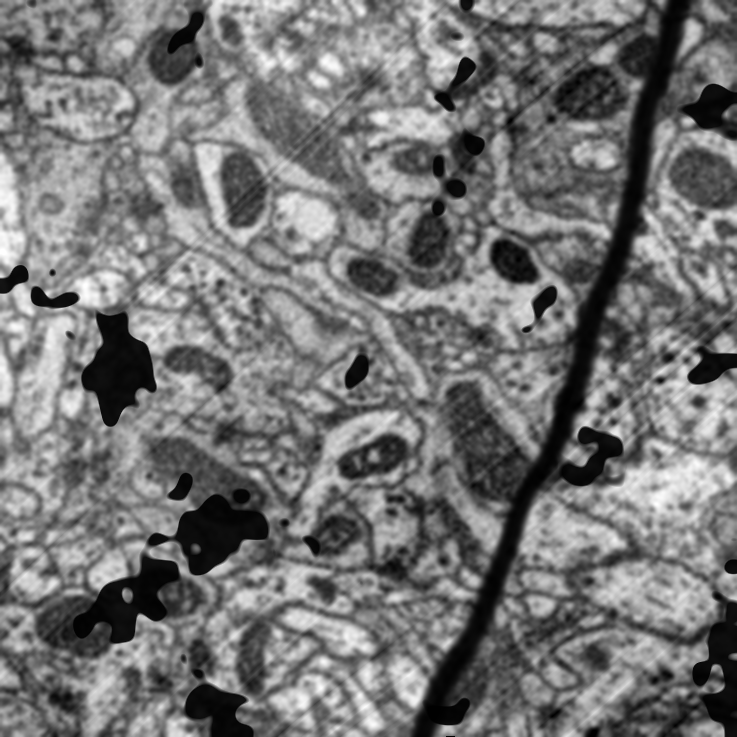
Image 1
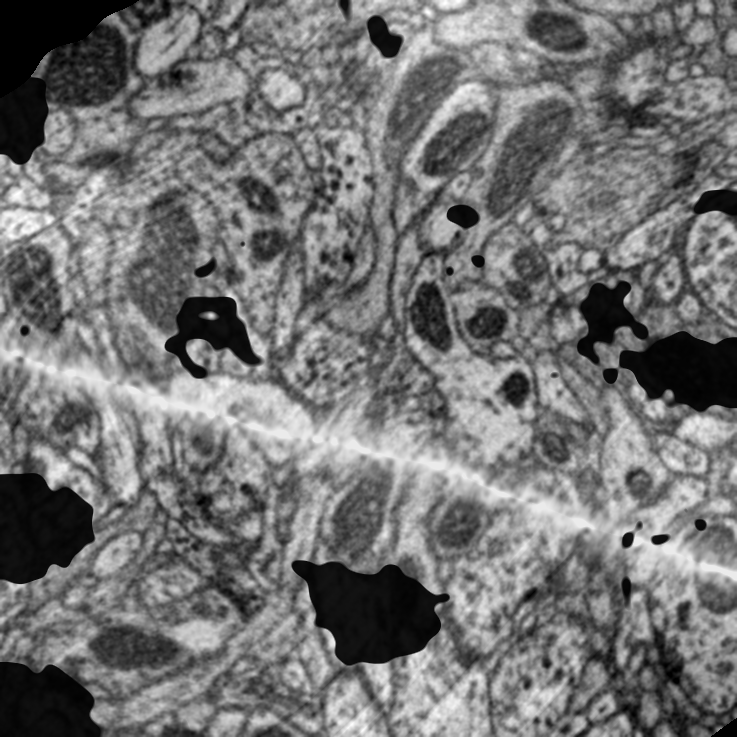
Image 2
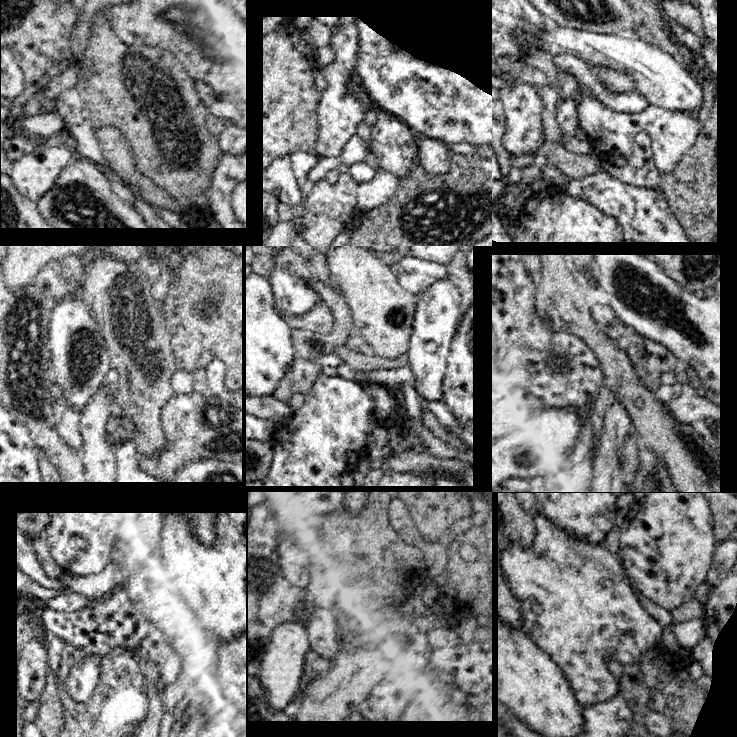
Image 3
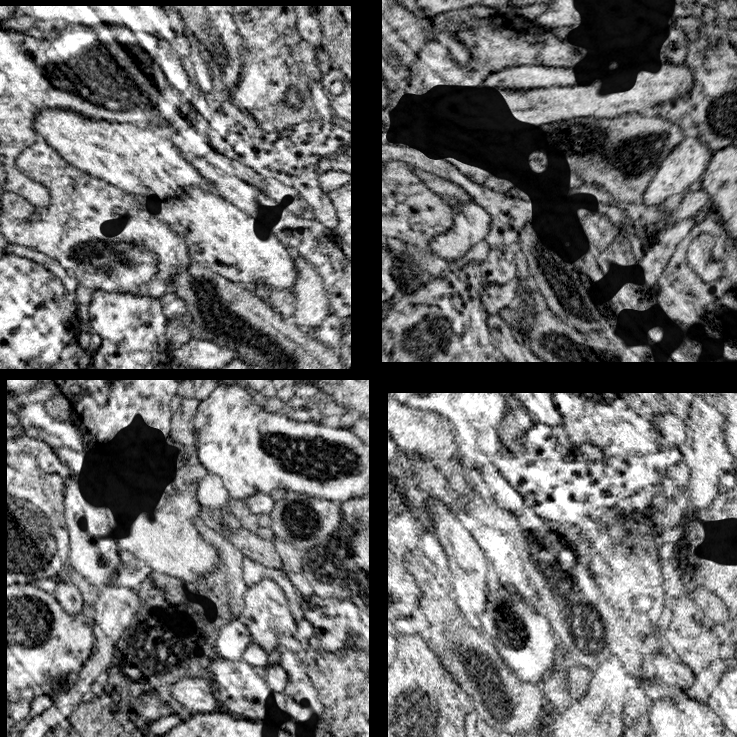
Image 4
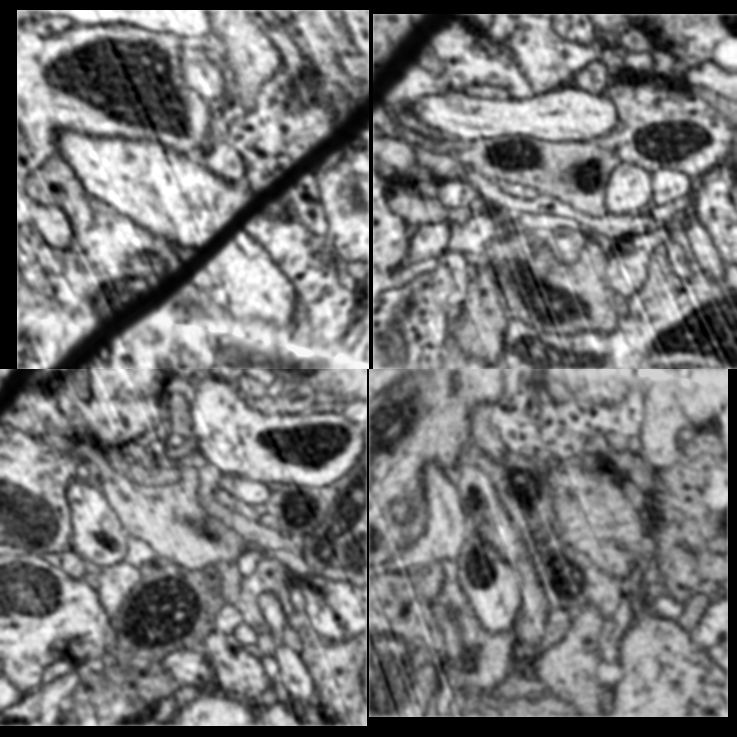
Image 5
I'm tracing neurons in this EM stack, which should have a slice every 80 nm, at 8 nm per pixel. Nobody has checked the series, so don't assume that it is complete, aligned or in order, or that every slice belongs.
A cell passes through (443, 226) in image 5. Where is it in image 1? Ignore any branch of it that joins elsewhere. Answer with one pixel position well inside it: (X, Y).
(363, 448)

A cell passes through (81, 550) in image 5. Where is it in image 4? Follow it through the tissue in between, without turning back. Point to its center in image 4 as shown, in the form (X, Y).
(95, 553)

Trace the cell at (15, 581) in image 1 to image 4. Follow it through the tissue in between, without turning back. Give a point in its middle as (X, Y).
(728, 167)

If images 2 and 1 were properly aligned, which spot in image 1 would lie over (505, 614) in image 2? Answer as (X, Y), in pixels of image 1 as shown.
(612, 386)

